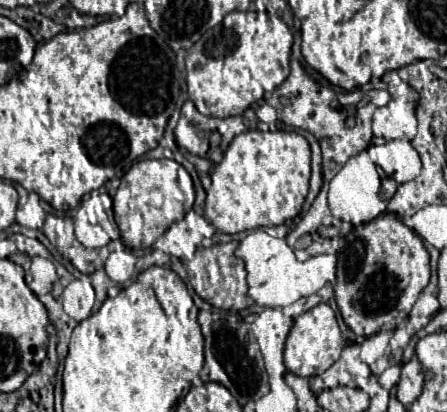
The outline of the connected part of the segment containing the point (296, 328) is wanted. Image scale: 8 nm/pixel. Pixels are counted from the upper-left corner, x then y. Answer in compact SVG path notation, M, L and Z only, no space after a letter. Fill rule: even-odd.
M318 304L294 320L284 348L284 366L296 376L318 376L340 358L344 344L334 310L328 304Z

